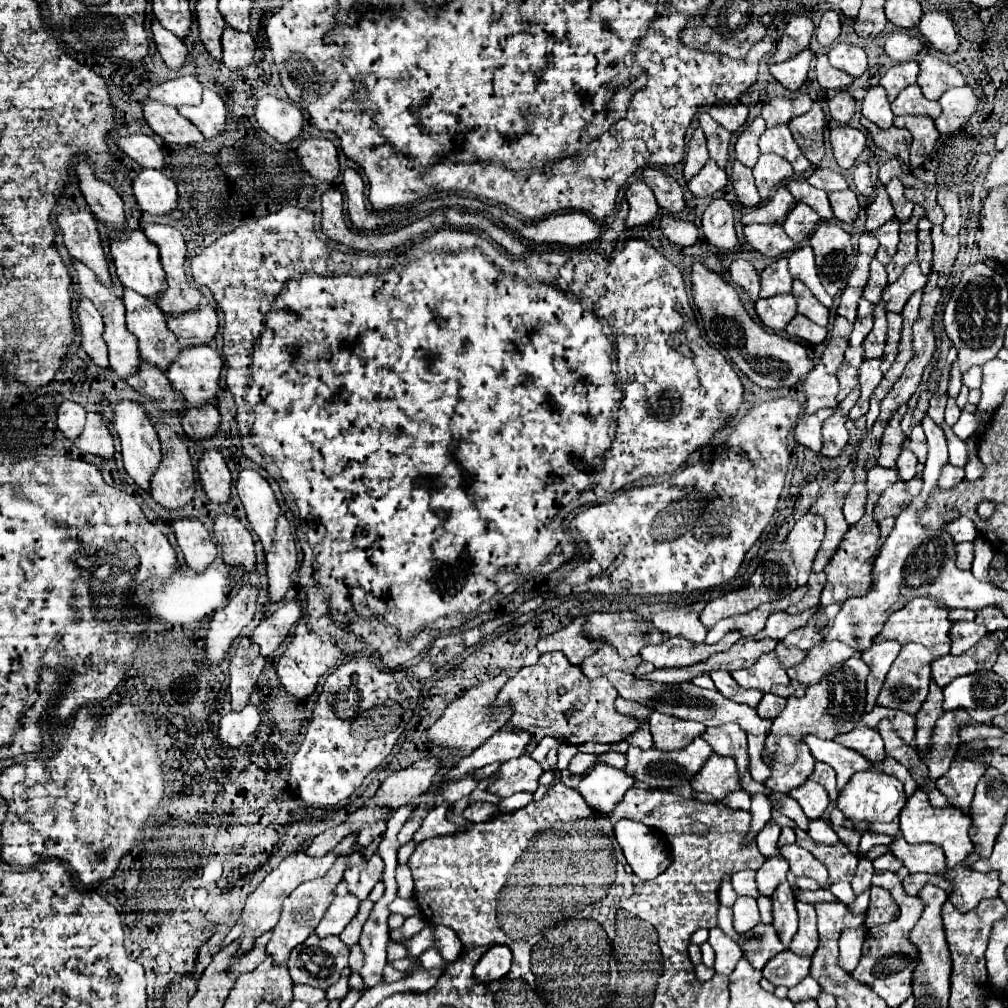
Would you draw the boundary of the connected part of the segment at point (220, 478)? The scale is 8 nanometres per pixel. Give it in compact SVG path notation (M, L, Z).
M208 449L198 459L198 475L200 483L212 503L226 503L230 499L230 469L220 451Z

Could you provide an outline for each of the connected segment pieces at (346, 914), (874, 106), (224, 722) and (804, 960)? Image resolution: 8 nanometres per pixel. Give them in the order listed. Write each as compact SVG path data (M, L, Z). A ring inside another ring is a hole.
M340 881L340 885L336 887L334 893L336 893L334 901L330 903L320 925L314 929L314 933L318 937L340 935L344 931L344 927L352 921L352 917L358 913L360 899L352 897L352 893L348 893L348 885L344 885L344 881Z
M876 85L876 87L870 87L868 89L866 97L862 99L862 115L866 119L870 119L872 123L876 123L880 129L892 127L894 113L890 111L890 103L886 99L884 87Z
M248 703L242 711L230 711L220 719L220 739L228 747L240 747L256 731L258 723L258 707Z
M784 951L766 963L764 977L772 985L794 987L808 975L808 971L810 971L810 957L800 957L792 951Z

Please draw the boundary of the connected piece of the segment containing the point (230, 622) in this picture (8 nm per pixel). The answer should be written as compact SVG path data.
M244 585L238 595L210 621L210 629L206 633L206 655L204 663L220 663L232 641L240 635L240 631L254 619L258 605L258 589L252 585Z

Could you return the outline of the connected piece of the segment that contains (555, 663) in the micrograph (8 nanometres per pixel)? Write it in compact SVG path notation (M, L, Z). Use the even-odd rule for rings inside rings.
M546 653L540 655L538 663L522 667L516 677L512 677L498 697L494 699L494 709L510 707L512 715L510 721L506 721L504 729L510 731L528 731L540 741L546 735L552 735L560 739L562 743L582 745L588 741L594 743L618 743L624 741L632 731L640 727L634 719L620 715L614 709L614 699L618 697L616 689L608 683L606 677L588 679L580 673L578 667L570 665L568 659L562 653ZM576 707L576 713L566 719L564 711Z

